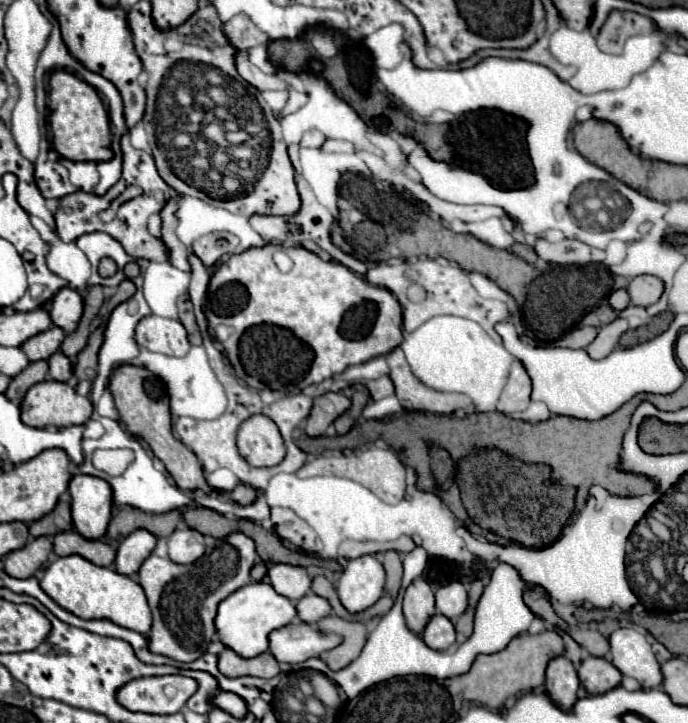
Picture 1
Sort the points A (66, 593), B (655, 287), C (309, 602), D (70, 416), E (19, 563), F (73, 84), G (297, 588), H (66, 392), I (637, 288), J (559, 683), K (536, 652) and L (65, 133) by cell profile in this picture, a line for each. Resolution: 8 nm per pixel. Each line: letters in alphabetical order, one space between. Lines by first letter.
A
B I
C
D H
E
F L
G
J
K

